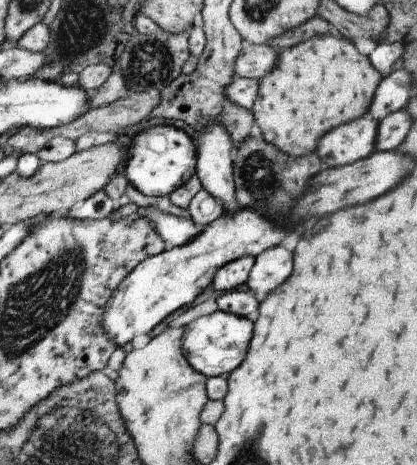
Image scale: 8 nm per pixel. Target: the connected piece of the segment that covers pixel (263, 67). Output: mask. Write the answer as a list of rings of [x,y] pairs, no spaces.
[[[246,43],[234,64],[234,73],[243,78],[262,79],[276,66],[278,50],[266,44]]]

